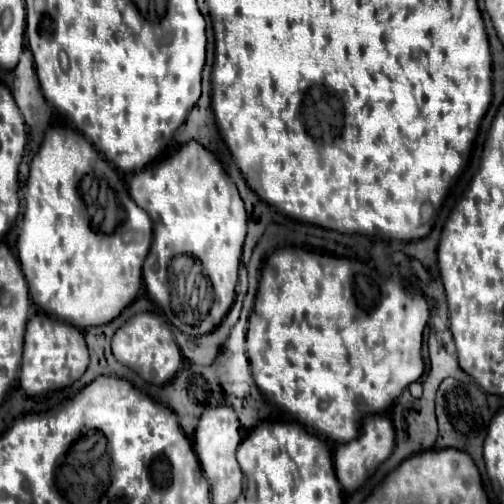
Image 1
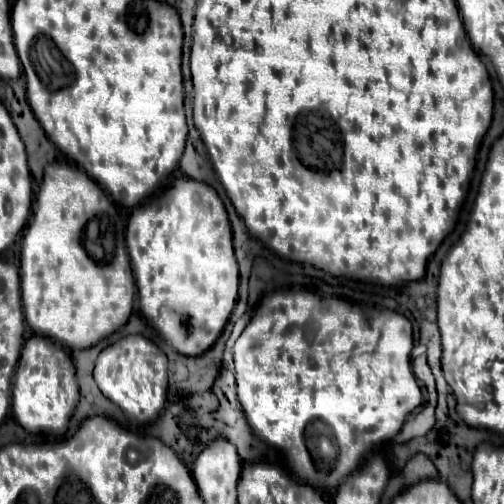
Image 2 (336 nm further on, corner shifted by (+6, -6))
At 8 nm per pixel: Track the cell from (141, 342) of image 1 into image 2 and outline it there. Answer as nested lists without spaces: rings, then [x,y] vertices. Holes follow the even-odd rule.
[[[128,335],[114,345],[108,345],[96,359],[94,381],[102,395],[118,405],[124,415],[136,423],[152,423],[166,405],[168,391],[168,357],[150,339]]]

